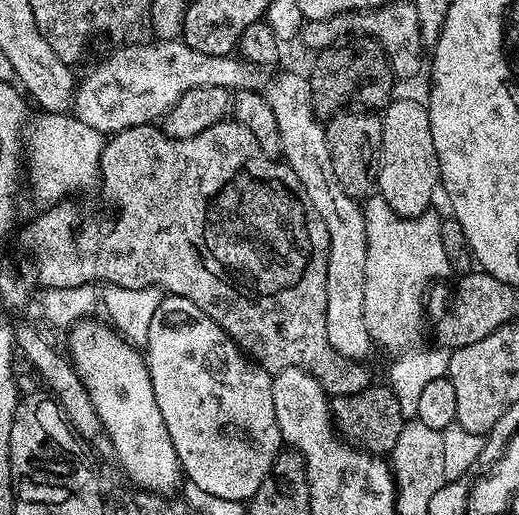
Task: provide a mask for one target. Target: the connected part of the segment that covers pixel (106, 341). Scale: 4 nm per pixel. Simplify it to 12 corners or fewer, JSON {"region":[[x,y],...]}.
{"region":[[110,325],[66,349],[127,478],[184,481],[147,359]]}

